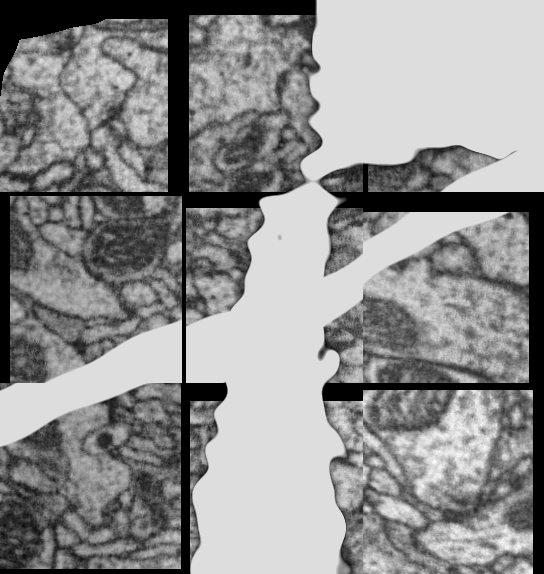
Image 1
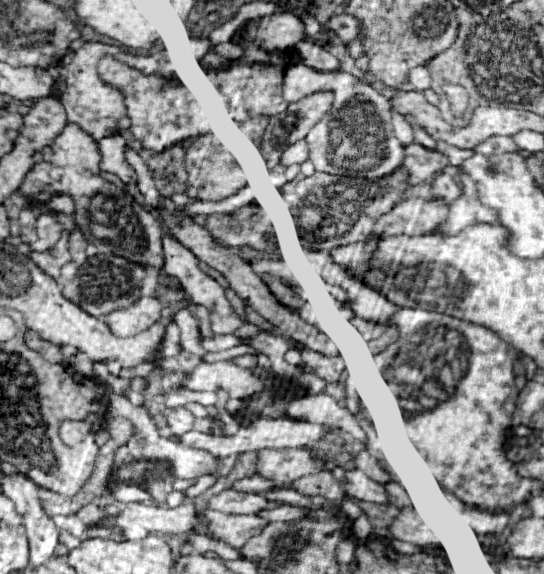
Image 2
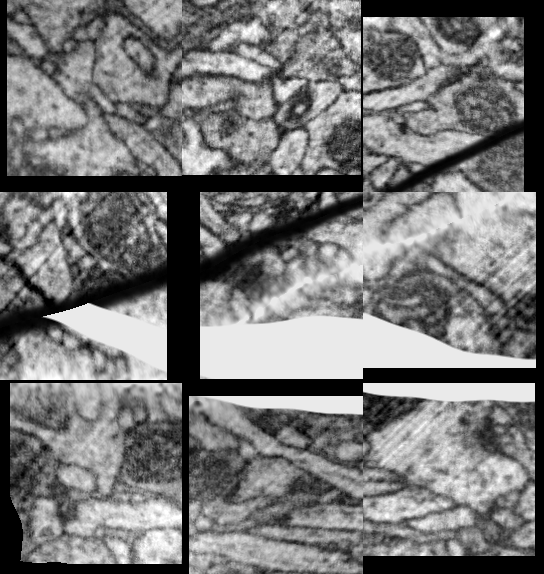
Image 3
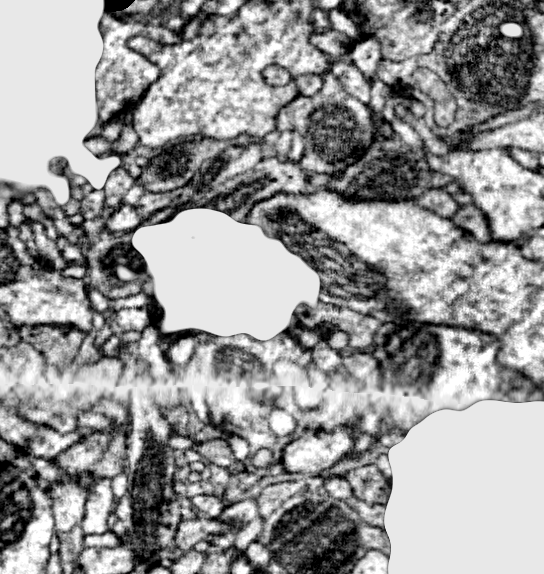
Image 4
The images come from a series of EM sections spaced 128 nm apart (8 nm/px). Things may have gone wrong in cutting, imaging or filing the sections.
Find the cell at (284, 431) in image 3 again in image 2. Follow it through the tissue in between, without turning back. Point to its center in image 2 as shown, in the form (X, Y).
(262, 435)

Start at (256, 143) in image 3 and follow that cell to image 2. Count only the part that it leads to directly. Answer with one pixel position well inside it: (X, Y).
(213, 175)

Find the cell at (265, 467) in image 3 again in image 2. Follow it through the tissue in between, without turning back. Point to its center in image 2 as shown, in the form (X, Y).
(187, 464)

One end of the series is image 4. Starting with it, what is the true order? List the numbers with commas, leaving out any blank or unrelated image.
4, 1, 2, 3

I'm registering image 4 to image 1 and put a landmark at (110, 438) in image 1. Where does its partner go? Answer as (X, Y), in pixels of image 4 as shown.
(110, 418)

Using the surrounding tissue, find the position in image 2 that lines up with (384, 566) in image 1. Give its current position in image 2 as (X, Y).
(382, 561)

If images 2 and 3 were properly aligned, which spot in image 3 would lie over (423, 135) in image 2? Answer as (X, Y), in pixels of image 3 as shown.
(394, 158)

